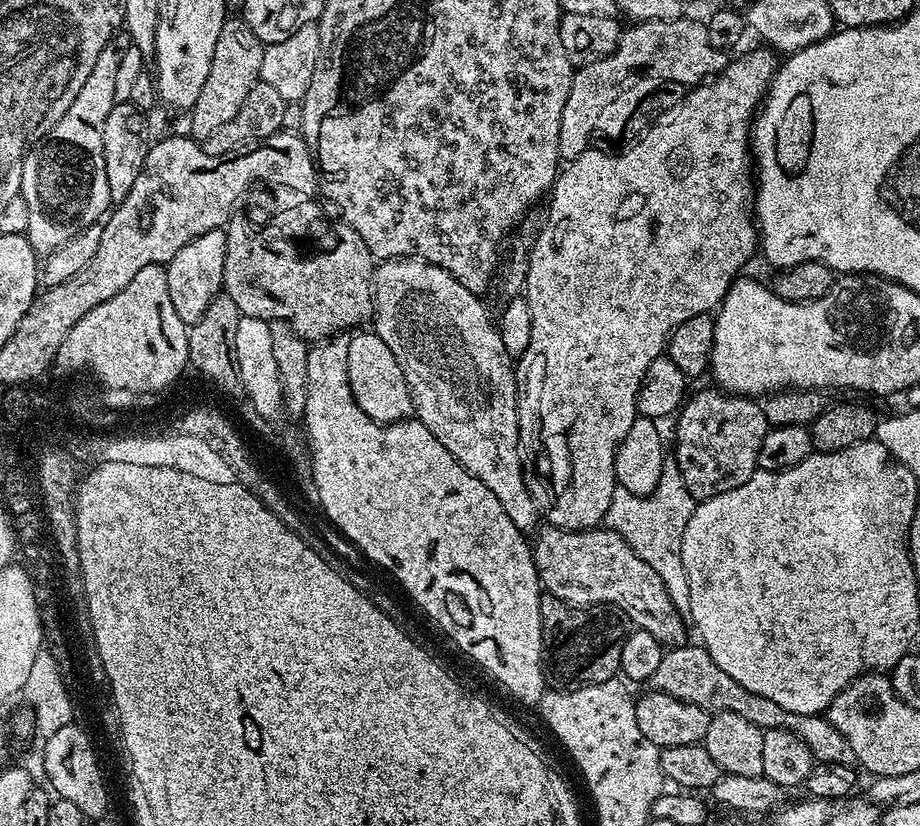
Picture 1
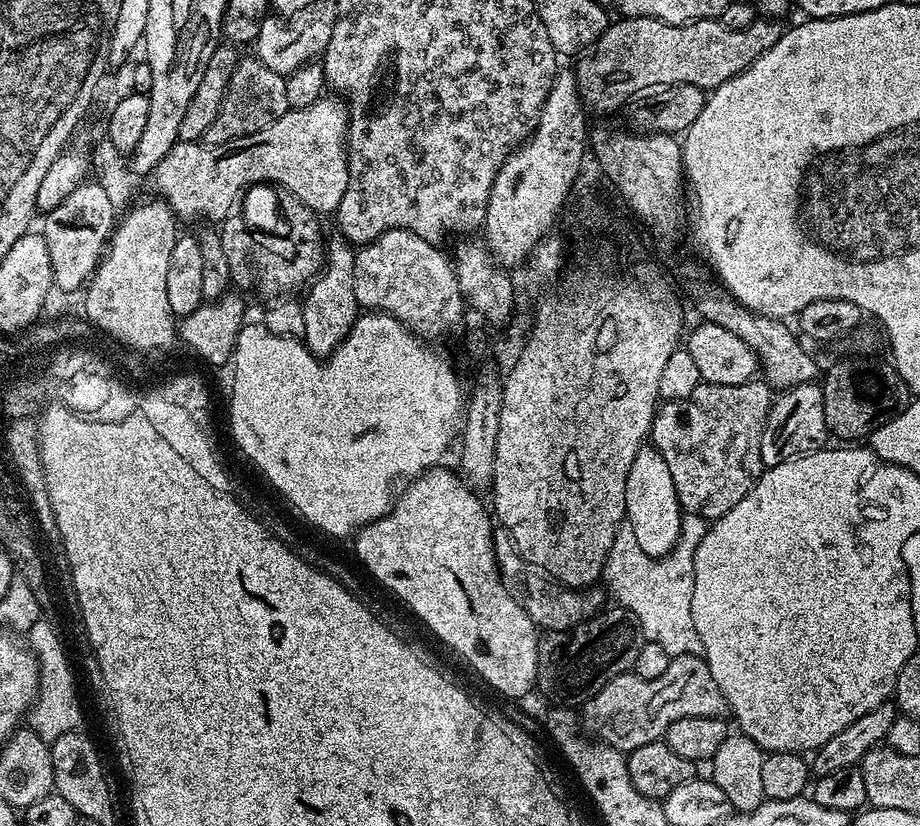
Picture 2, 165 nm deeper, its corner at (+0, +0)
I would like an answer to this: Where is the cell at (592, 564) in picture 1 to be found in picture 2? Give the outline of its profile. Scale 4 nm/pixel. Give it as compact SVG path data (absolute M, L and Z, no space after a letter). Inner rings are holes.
M496 526L492 529L492 549L496 555L500 577L504 579L509 592L524 605L524 609L537 629L566 632L578 624L583 624L585 620L591 620L605 607L605 593L603 591L600 593L598 587L592 586L587 590L565 590L559 583L549 579L540 569L527 564L518 554L516 543L508 537L508 531L502 527Z

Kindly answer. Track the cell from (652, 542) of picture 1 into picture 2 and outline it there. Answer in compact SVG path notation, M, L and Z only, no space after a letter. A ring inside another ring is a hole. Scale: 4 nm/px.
M684 512L680 518L680 537L676 545L664 556L651 556L638 546L638 538L634 538L634 530L627 526L616 529L616 537L608 551L602 573L603 583L608 583L607 591L619 607L625 608L640 627L640 635L645 641L656 642L667 654L673 656L694 656L701 651L698 630L694 630L694 614L692 613L692 595L694 594L694 554L698 550L698 542L708 533L709 521L698 514Z

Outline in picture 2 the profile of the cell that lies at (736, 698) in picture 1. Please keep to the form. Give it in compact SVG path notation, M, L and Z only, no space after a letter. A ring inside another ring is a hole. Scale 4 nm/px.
M697 654L671 657L666 672L653 680L643 680L634 671L608 680L583 705L582 724L589 733L596 732L592 734L599 743L627 754L646 742L663 740L670 722L678 722L678 718L723 717L727 712L728 703L714 682L714 674L710 674L708 661Z

